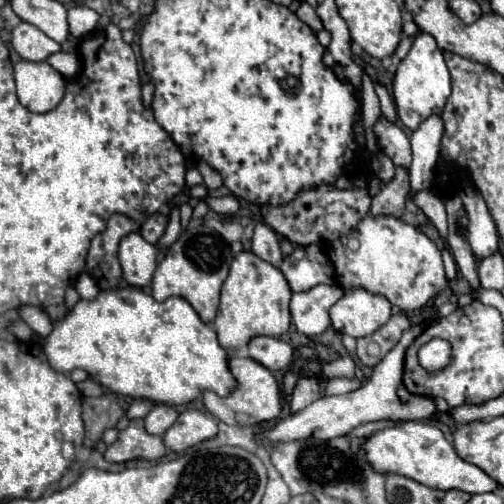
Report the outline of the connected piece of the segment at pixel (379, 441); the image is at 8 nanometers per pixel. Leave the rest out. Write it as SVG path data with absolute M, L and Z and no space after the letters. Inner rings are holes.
M405 421L397 427L385 427L381 431L375 431L367 437L367 441L361 445L365 451L365 457L369 465L377 473L393 473L393 475L403 475L409 477L417 483L423 483L433 489L449 491L449 489L459 489L465 493L487 493L495 491L499 485L493 481L485 471L481 471L477 465L471 465L463 461L453 445L445 439L441 429L433 423L423 423L423 421Z

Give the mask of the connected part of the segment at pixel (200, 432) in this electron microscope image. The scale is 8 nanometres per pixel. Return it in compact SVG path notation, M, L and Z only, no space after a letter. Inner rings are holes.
M187 409L165 431L163 443L169 451L181 453L201 441L215 437L215 435L217 435L217 423L211 415L205 415L197 409Z

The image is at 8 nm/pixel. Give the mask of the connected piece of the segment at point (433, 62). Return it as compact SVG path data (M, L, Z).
M419 33L393 77L393 97L397 105L397 115L405 127L415 131L427 117L441 115L449 95L451 95L451 77L443 59L443 51L437 47L433 35Z

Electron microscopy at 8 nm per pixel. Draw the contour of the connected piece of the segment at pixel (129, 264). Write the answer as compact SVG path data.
M137 231L125 235L119 241L119 261L125 281L133 287L149 285L157 269L157 255L157 247L143 241Z

